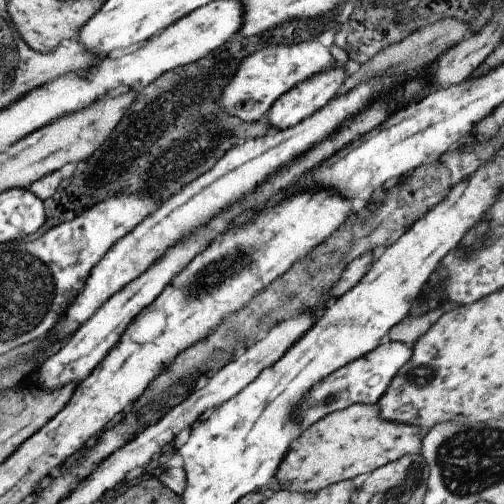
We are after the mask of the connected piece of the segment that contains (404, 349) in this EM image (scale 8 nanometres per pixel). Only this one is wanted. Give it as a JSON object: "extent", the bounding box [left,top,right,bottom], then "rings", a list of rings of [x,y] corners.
{"extent":[293,339,412,430],"rings":[[[385,339],[372,352],[357,358],[347,365],[341,366],[338,370],[320,379],[304,395],[304,398],[297,402],[293,410],[293,416],[299,422],[300,428],[304,430],[315,422],[323,419],[334,411],[341,411],[356,403],[376,405],[378,399],[388,388],[389,382],[396,376],[396,373],[408,362],[412,349],[400,341]]]}

